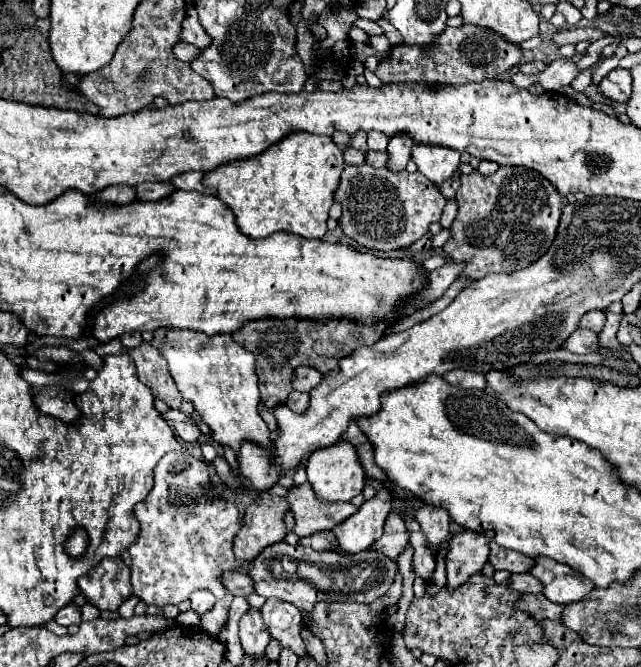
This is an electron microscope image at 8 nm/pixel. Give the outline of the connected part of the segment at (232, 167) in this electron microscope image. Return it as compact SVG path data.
M300 131L284 137L282 141L272 145L266 153L260 153L252 159L220 165L218 169L204 175L202 185L216 191L216 197L232 209L238 229L250 239L262 239L276 231L296 233L306 239L322 239L328 231L326 227L328 209L334 203L334 191L338 187L342 171L344 171L342 151L330 137Z

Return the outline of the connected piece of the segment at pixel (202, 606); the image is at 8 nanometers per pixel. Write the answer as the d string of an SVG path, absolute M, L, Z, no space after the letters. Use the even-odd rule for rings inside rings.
M204 589L204 591L194 591L192 597L190 597L190 601L192 601L192 611L196 611L198 615L202 615L202 613L206 613L206 611L210 611L214 607L216 597L210 591Z

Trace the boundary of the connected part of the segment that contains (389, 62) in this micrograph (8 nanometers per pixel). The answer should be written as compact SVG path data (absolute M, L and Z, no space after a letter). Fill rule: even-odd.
M474 25L462 27L446 27L434 43L424 49L420 45L396 45L390 53L380 61L376 67L376 77L382 83L450 83L450 85L464 85L464 83L478 83L484 79L498 77L508 69L516 67L522 57L520 47L508 45L498 33L490 29L476 29Z

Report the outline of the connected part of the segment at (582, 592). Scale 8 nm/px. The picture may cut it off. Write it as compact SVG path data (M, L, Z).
M548 557L536 559L536 565L532 567L532 575L544 583L544 595L550 601L562 605L582 601L596 587L590 579L586 579L572 567L564 563L556 563Z

